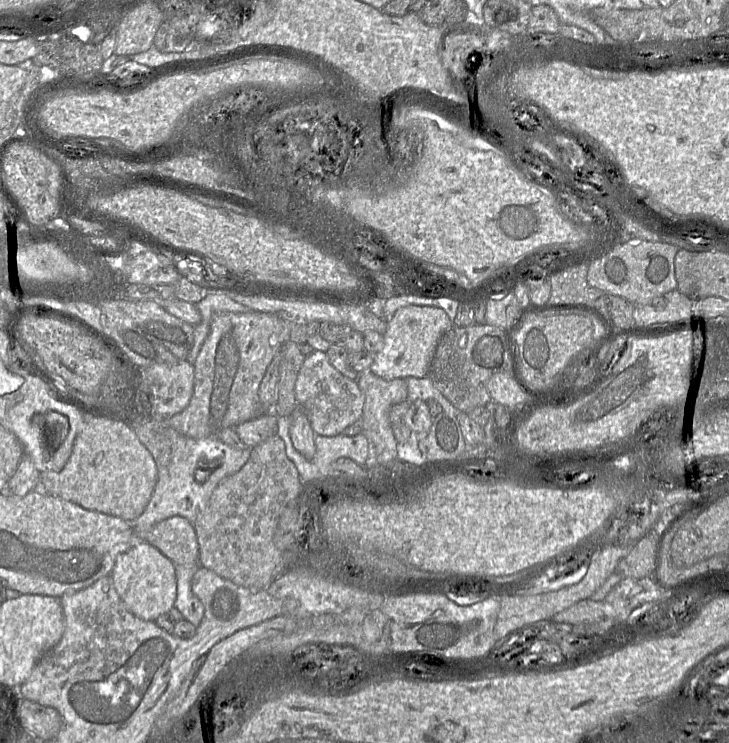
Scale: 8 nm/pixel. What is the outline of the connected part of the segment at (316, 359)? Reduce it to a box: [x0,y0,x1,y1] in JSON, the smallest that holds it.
[295,350,364,436]

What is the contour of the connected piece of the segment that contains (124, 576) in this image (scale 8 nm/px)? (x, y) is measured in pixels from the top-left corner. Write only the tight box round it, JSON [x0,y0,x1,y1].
[110,541,177,621]

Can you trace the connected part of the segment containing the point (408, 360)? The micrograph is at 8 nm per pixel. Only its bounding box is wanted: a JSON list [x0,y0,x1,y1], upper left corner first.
[369,305,452,380]

